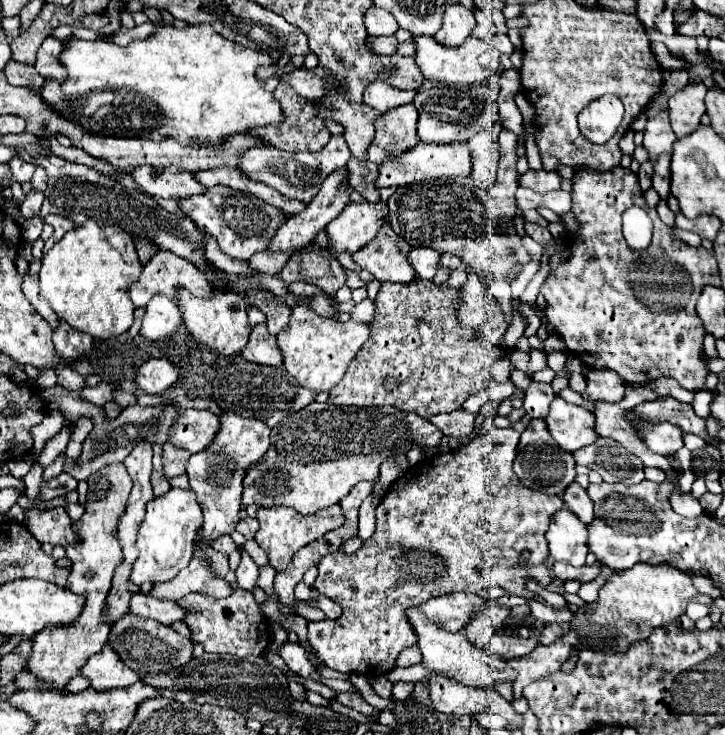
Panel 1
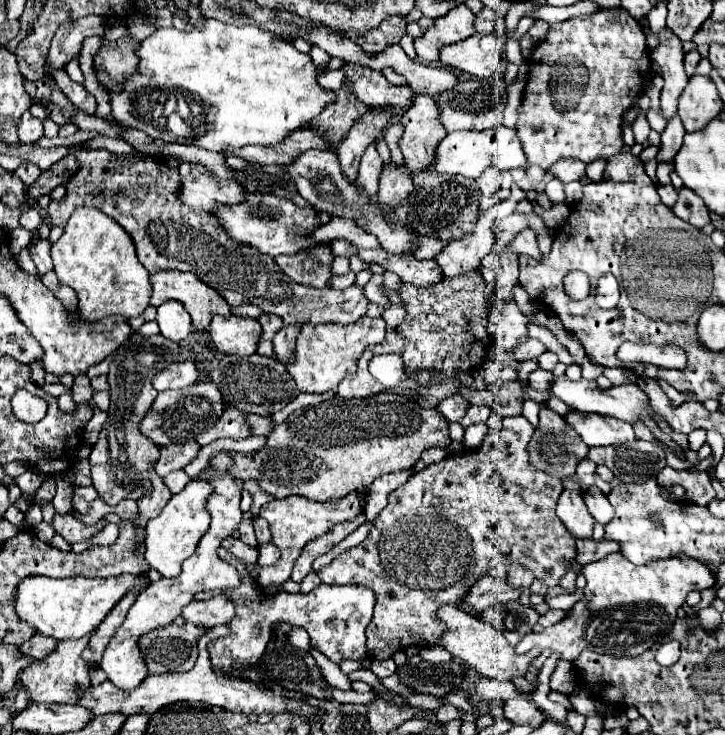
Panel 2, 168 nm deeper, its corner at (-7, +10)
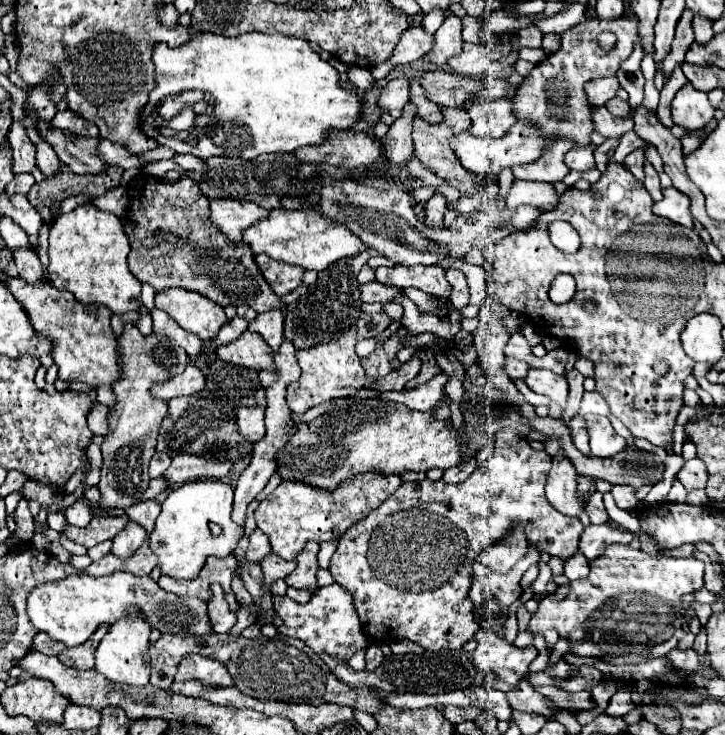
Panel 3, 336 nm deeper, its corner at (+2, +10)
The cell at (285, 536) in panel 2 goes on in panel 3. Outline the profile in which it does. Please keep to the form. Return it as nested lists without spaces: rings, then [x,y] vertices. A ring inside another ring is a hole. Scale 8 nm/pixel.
[[[377,471],[361,473],[342,483],[335,491],[325,491],[299,481],[283,481],[269,497],[259,503],[255,511],[257,527],[269,537],[275,555],[283,559],[295,559],[307,541],[323,543],[341,537],[351,525],[377,509],[401,483],[403,481],[399,475],[383,475]]]

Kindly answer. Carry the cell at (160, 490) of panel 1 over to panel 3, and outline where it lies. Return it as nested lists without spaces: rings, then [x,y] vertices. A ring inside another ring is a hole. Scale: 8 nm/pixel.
[[[129,521],[129,525],[113,539],[111,545],[111,553],[125,559],[129,555],[133,555],[145,541],[145,529],[141,529],[141,525],[137,525],[135,521]]]

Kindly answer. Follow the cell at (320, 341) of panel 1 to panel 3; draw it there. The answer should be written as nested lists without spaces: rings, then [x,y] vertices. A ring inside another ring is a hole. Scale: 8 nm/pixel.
[[[363,313],[351,331],[347,331],[339,339],[331,341],[329,345],[317,345],[313,349],[297,351],[295,357],[301,367],[301,377],[293,385],[289,385],[289,391],[287,391],[289,409],[293,413],[305,413],[311,407],[317,407],[321,403],[329,403],[333,399],[353,397],[359,389],[375,389],[375,391],[401,391],[401,389],[405,389],[407,381],[411,381],[421,371],[423,361],[417,355],[415,355],[415,359],[403,363],[399,369],[391,371],[387,377],[371,379],[365,375],[365,369],[361,367],[361,359],[355,353],[355,343],[359,339],[371,339],[371,337],[379,335],[381,331],[385,331],[391,323],[393,323],[393,319],[385,313],[377,313],[377,315]]]

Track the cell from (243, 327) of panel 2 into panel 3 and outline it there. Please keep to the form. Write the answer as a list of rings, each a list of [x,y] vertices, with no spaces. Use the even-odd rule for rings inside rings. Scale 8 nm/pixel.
[[[245,331],[237,341],[219,347],[217,357],[251,371],[273,371],[273,351],[261,335],[255,335],[251,331]]]

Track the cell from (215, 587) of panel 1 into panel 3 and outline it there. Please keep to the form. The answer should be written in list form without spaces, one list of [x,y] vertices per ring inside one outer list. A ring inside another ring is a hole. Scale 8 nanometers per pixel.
[[[129,617],[129,621],[117,621],[113,629],[107,631],[107,635],[101,639],[97,651],[95,651],[95,669],[109,677],[113,683],[125,683],[133,687],[145,687],[149,683],[149,625],[141,621],[141,617]]]

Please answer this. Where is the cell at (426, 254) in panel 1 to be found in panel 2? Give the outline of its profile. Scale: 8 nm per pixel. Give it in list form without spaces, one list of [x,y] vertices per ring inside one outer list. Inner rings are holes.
[[[513,187],[510,199],[505,199],[480,215],[476,224],[476,231],[460,241],[450,241],[436,257],[434,261],[440,265],[442,273],[446,277],[456,277],[466,271],[478,269],[480,261],[492,251],[494,235],[492,235],[492,223],[498,218],[504,218],[513,214],[517,204],[525,198],[525,193]]]

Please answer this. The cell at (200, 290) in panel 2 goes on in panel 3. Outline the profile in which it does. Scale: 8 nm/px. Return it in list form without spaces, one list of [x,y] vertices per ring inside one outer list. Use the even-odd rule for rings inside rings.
[[[165,289],[157,293],[155,307],[169,313],[181,329],[197,333],[203,341],[213,341],[219,329],[229,323],[221,305],[185,289]]]

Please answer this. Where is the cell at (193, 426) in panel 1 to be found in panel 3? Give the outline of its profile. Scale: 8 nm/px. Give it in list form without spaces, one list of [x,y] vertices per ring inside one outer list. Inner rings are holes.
[[[237,407],[237,429],[245,439],[257,443],[265,437],[265,409],[255,407]]]

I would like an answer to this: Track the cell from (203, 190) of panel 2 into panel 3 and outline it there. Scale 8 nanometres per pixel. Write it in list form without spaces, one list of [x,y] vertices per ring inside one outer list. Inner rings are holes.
[[[211,201],[211,219],[237,245],[243,241],[243,231],[257,221],[267,219],[269,211],[251,201]]]

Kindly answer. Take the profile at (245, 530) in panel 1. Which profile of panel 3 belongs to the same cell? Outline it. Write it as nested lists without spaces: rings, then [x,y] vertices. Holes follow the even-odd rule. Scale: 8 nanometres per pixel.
[[[257,529],[253,535],[249,535],[249,549],[247,549],[247,559],[249,559],[249,563],[251,563],[251,561],[253,561],[253,563],[261,563],[263,557],[269,555],[269,553],[271,553],[271,545],[269,545],[265,533],[261,533],[261,531]]]

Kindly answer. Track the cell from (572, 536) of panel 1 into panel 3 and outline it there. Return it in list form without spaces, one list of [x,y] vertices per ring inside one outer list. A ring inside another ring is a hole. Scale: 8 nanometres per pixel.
[[[561,449],[553,457],[553,467],[547,475],[547,487],[545,487],[547,499],[557,511],[577,517],[581,511],[581,499],[577,497],[575,489],[577,489],[575,467]]]

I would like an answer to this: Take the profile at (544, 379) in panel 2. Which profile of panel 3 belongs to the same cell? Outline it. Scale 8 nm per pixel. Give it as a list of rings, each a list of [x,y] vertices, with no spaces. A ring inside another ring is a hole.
[[[513,357],[505,359],[505,371],[511,379],[525,379],[525,373],[529,371],[529,365],[525,361],[517,361]]]

